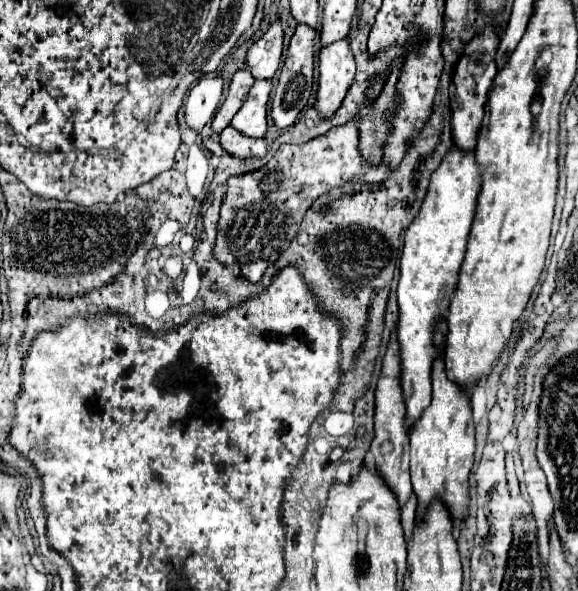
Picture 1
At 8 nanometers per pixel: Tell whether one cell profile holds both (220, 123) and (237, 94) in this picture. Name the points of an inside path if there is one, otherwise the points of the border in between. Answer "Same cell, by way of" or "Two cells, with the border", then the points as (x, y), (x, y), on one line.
Same cell, by way of (231, 108)

